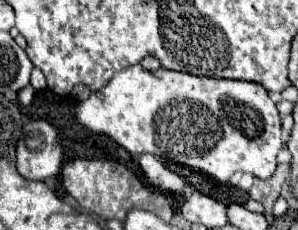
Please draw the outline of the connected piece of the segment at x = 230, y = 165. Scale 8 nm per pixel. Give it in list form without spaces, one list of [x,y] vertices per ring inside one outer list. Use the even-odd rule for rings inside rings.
[[[134,64],[116,72],[106,86],[92,92],[86,100],[76,102],[74,116],[90,132],[118,142],[133,158],[143,153],[162,156],[212,174],[220,182],[228,182],[234,172],[248,172],[260,180],[268,180],[278,166],[276,156],[282,150],[282,124],[276,104],[268,98],[264,86],[246,80],[200,78],[166,68],[148,72],[140,64]],[[138,144],[142,144],[140,152]]]

